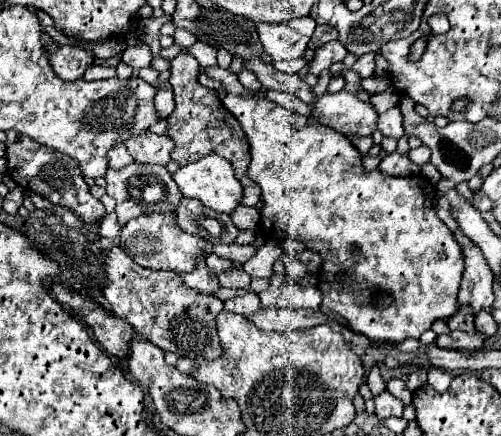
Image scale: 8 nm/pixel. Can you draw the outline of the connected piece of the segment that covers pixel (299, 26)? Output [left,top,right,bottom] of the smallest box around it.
[290,17,316,37]

